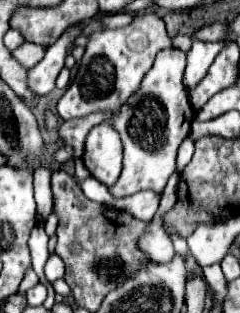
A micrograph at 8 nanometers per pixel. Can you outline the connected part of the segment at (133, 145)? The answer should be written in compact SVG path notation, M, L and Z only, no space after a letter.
M171 47L157 53L157 59L149 73L143 77L139 91L135 91L125 105L121 105L119 113L103 113L95 111L81 119L63 121L57 127L57 135L65 145L71 146L74 155L83 155L87 133L99 125L109 123L119 133L123 141L123 171L111 193L115 197L127 197L137 191L157 191L161 193L175 173L175 159L181 141L191 133L193 123L193 107L189 103L189 95L183 85L183 71L185 71L185 53Z

